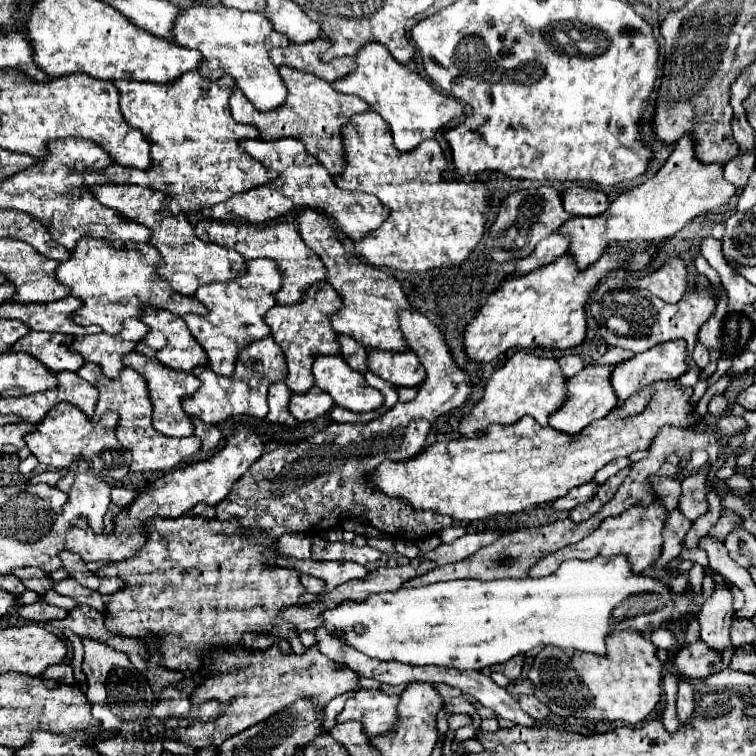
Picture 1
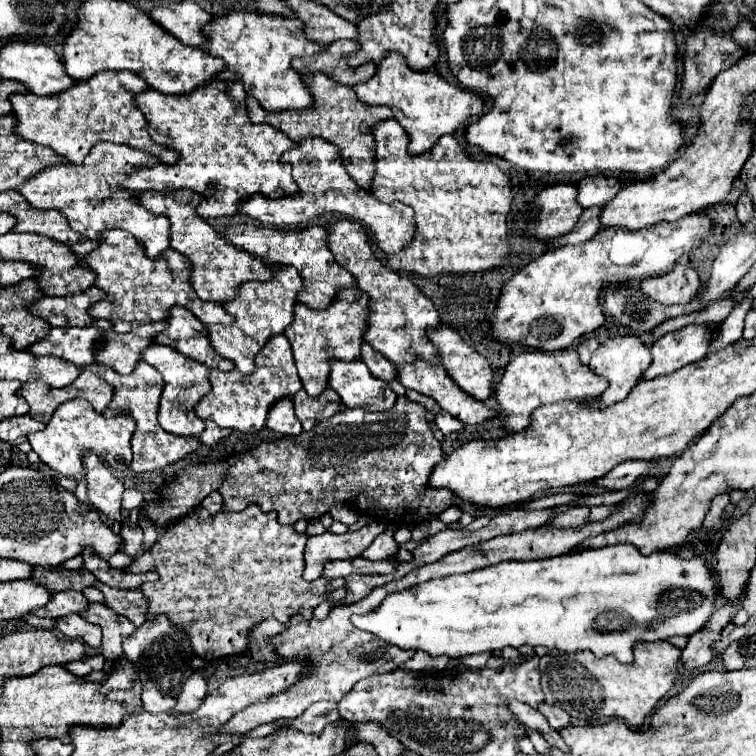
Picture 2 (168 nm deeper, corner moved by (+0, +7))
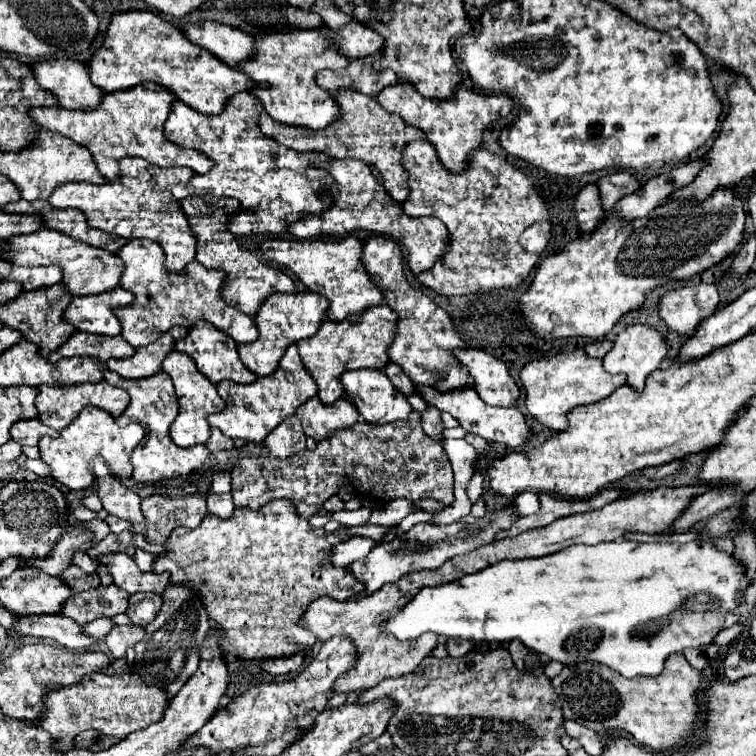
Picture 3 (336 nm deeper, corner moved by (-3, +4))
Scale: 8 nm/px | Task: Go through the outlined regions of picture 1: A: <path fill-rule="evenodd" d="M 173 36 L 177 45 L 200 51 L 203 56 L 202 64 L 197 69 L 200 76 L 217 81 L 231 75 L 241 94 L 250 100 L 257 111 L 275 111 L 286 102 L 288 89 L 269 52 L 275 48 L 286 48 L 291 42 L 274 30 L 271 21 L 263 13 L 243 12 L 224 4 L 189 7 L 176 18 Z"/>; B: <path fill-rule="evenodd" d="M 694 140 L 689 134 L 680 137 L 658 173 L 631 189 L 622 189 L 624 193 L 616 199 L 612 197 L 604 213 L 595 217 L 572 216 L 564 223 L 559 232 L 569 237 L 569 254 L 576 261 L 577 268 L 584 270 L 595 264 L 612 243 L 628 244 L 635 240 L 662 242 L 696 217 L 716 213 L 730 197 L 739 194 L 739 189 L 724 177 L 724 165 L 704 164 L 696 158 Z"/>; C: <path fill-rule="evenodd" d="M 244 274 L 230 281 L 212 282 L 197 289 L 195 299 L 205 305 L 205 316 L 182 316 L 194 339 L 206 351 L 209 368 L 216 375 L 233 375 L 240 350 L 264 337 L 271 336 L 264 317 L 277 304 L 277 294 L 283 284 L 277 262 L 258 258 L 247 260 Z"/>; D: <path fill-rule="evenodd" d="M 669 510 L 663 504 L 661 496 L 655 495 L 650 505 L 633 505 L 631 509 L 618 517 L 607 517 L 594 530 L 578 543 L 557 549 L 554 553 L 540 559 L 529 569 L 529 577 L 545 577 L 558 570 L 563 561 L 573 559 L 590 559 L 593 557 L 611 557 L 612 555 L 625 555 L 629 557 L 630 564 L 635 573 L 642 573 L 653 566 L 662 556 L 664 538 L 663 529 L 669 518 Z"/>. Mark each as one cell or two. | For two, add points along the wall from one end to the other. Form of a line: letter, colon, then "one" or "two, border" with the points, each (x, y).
A: one
B: one
C: one
D: one

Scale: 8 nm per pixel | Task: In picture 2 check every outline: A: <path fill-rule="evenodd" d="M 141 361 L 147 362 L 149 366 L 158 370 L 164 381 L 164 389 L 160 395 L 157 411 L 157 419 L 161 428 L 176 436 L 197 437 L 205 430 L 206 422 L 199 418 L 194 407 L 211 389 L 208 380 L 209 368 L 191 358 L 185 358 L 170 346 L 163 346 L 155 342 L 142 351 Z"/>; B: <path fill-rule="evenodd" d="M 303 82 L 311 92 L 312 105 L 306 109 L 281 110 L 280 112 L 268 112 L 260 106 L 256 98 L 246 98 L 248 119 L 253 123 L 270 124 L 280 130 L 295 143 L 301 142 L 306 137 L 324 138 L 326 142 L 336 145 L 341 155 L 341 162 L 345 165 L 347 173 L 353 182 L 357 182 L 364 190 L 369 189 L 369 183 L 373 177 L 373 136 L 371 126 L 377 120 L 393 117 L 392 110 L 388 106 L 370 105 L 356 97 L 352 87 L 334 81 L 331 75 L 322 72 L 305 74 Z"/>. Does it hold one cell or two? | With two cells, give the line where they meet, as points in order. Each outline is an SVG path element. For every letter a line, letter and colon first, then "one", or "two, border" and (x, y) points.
A: one
B: one

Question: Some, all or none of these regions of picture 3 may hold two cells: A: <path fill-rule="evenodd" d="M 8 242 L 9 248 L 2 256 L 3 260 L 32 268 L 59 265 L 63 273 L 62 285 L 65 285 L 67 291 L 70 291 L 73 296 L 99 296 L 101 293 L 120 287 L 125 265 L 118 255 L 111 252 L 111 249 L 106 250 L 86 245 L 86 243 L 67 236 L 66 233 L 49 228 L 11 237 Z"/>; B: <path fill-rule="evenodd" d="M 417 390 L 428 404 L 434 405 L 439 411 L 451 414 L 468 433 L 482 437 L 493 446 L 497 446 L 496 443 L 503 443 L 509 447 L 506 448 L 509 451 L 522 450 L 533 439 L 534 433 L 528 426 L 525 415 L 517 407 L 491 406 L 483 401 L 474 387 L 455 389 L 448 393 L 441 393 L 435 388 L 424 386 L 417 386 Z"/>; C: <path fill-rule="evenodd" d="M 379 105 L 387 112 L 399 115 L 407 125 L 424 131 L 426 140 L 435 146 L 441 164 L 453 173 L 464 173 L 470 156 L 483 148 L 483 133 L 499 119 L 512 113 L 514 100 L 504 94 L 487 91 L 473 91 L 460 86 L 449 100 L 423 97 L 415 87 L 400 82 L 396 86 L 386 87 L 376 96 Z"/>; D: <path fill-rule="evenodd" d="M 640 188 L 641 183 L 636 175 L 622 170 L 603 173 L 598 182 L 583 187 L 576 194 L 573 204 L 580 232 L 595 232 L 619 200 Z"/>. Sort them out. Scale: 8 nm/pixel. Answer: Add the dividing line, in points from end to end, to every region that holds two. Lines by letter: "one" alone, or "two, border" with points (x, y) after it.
A: one
B: one
C: one
D: two, border (596, 183), (601, 206), (606, 213)

